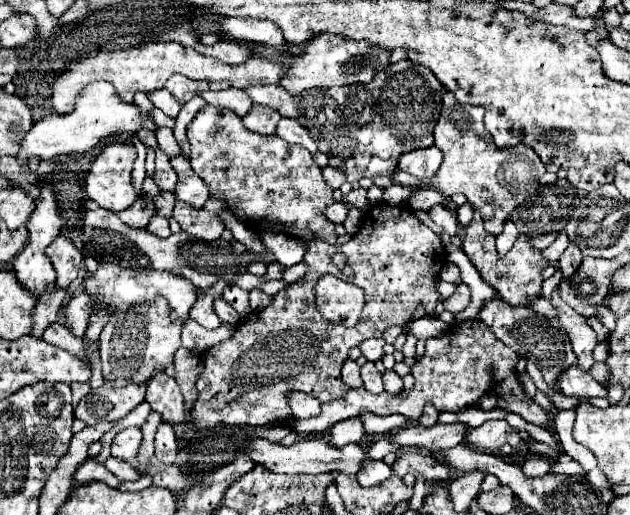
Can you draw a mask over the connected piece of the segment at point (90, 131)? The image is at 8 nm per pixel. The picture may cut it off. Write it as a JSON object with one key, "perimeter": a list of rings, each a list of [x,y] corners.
{"perimeter":[[[96,81],[78,99],[78,105],[72,113],[66,115],[50,115],[42,121],[38,121],[26,137],[20,141],[20,149],[16,153],[16,161],[26,167],[32,157],[38,159],[54,159],[64,153],[82,153],[92,147],[96,147],[102,139],[110,135],[126,135],[130,137],[134,131],[140,129],[152,129],[156,131],[156,125],[152,123],[150,115],[142,115],[136,105],[124,103],[114,95],[114,89],[106,81]]]}

